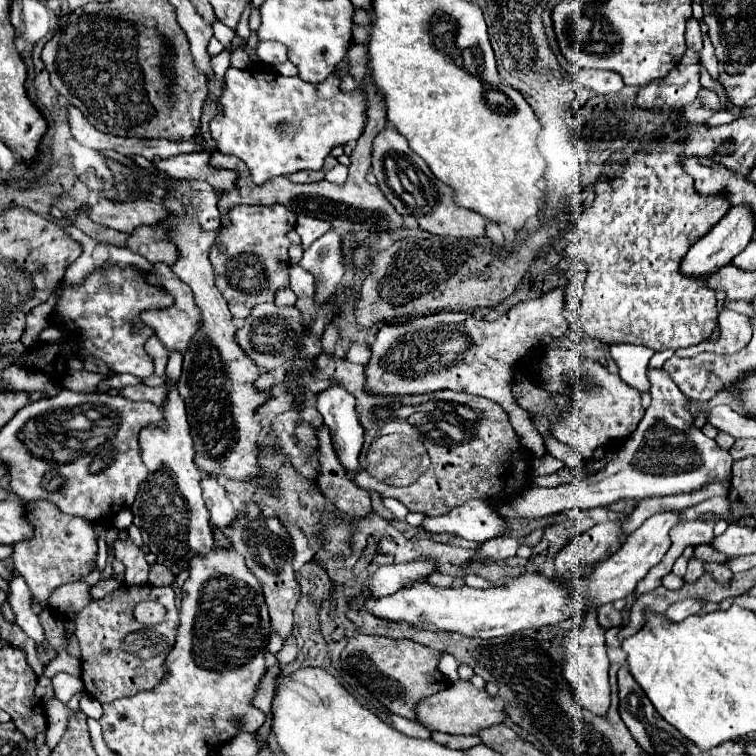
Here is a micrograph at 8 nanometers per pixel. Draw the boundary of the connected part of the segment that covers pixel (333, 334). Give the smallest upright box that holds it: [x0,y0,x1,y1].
[321,323,338,354]

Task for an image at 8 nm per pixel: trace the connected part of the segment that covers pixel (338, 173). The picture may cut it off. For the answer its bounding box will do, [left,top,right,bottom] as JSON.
[325,165,349,183]

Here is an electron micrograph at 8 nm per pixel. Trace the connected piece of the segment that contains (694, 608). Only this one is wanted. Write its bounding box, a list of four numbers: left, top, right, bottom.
[665,597,707,621]

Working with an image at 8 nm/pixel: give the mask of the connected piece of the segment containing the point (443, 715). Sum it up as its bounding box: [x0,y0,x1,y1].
[417,681,505,735]

